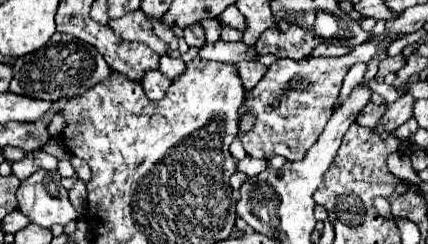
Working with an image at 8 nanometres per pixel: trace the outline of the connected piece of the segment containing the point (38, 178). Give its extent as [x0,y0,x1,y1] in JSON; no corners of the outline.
[18,170,78,228]

